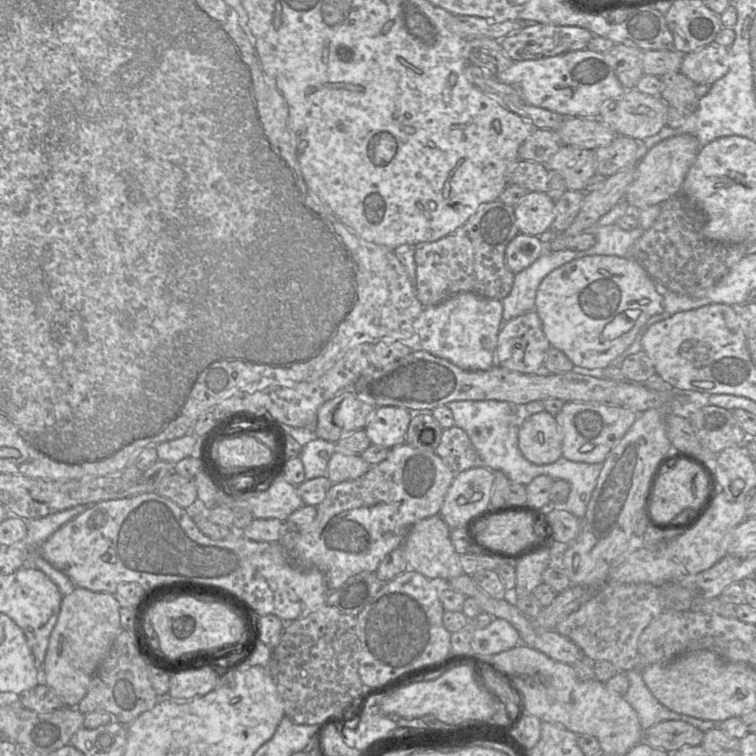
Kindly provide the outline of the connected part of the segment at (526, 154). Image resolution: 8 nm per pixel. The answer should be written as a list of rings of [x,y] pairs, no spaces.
[[[536,128],[519,147],[518,156],[521,160],[544,165],[561,146],[562,143],[556,131]]]

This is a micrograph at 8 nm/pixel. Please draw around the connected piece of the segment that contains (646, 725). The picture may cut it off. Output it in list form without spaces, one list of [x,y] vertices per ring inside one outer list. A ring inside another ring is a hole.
[[[632,669],[626,671],[626,676],[630,686],[626,694],[623,695],[623,698],[636,711],[644,733],[653,725],[667,720],[687,722],[702,732],[706,732],[718,726],[719,723],[678,714],[663,706],[645,684],[641,675],[641,670]]]

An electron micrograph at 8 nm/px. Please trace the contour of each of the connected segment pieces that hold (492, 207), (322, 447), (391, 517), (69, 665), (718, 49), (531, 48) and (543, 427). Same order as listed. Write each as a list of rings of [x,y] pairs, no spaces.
[[[508,185],[498,200],[480,205],[454,233],[415,247],[415,293],[423,307],[436,305],[461,292],[497,300],[510,293],[515,274],[505,263],[505,250],[519,233],[514,207],[528,192],[518,185]]]
[[[315,438],[302,447],[299,454],[304,466],[305,480],[326,476],[328,461],[335,452],[335,443]]]
[[[406,443],[396,445],[390,448],[386,459],[379,462],[375,466],[371,466],[369,471],[367,471],[364,475],[354,480],[333,483],[328,490],[325,499],[319,505],[317,505],[316,517],[313,523],[307,528],[307,531],[305,533],[295,533],[289,532],[288,530],[288,534],[286,535],[285,539],[280,542],[290,553],[296,556],[296,561],[298,563],[306,567],[317,568],[323,573],[326,581],[327,591],[335,590],[341,587],[353,575],[361,572],[375,572],[384,557],[389,552],[402,545],[409,529],[414,523],[421,519],[438,515],[447,490],[455,474],[456,473],[454,473],[454,471],[452,471],[434,451],[416,449],[407,445]]]
[[[82,587],[63,596],[60,612],[49,637],[42,667],[42,682],[62,698],[66,707],[77,708],[86,695],[93,674],[121,631],[120,605],[114,594]]]
[[[711,43],[683,55],[680,72],[695,84],[712,85],[724,77],[730,68],[729,47]]]
[[[538,23],[504,37],[500,44],[505,54],[517,62],[584,50],[592,37],[585,28]]]
[[[546,410],[523,415],[518,431],[518,447],[531,463],[546,465],[562,456],[561,432],[555,415]]]

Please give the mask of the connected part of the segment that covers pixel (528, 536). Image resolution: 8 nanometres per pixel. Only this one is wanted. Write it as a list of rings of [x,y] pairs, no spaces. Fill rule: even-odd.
[[[490,513],[470,526],[472,536],[484,546],[515,553],[535,539],[532,517],[527,513]]]

